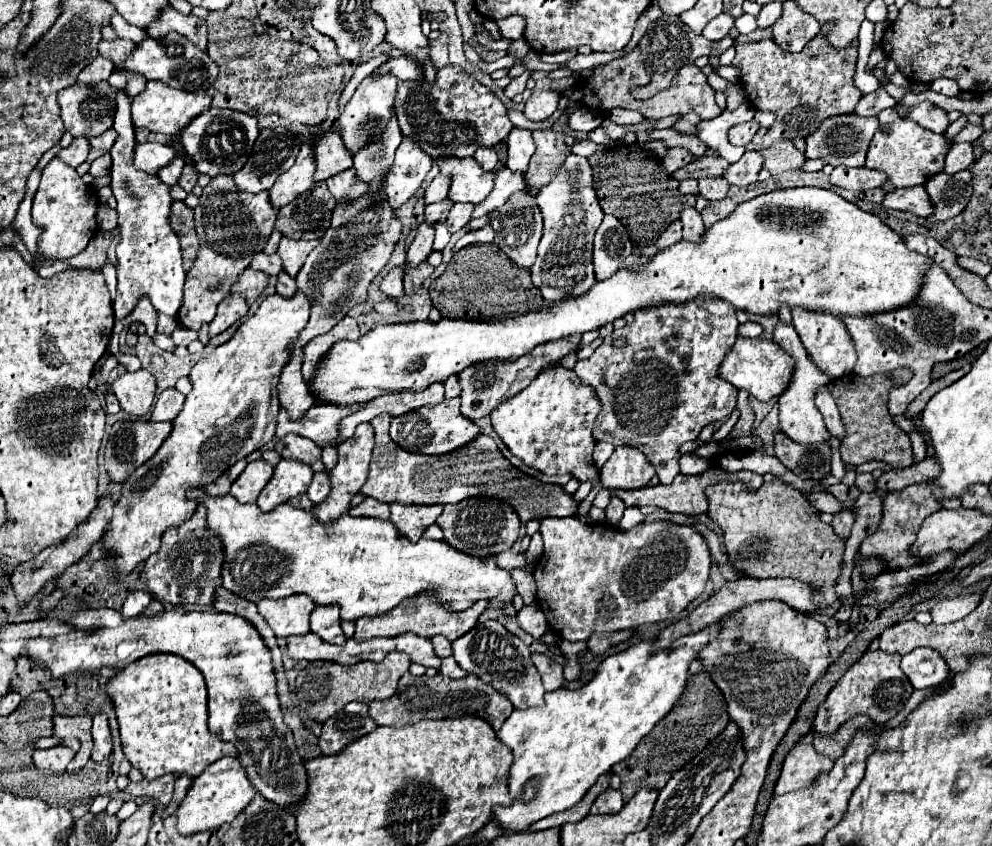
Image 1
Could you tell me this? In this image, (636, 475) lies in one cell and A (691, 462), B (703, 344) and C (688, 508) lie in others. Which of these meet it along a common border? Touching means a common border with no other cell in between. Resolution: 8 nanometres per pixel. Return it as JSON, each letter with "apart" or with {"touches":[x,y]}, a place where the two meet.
{"A":"apart","B":{"touches":[641,452]},"C":{"touches":[629,489]}}

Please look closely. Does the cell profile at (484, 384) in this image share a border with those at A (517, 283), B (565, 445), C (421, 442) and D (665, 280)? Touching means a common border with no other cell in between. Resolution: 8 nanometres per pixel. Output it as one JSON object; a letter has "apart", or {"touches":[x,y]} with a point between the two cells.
{"A":"apart","B":{"touches":[517,393]},"C":{"touches":[461,412]},"D":{"touches":[513,359]}}

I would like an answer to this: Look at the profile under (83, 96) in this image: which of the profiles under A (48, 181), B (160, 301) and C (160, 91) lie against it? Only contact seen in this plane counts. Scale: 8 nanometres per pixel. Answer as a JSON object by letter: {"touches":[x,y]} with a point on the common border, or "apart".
{"A":"apart","B":{"touches":[116,109]},"C":"apart"}

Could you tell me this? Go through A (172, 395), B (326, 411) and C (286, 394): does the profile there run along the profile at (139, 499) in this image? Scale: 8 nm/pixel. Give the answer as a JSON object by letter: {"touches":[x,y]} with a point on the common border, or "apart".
{"A":{"touches":[181,409]},"B":{"touches":[276,421]},"C":{"touches":[290,343]}}

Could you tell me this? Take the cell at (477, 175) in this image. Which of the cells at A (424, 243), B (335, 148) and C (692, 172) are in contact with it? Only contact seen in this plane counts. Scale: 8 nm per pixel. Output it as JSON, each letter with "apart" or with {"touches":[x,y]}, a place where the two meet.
{"A":"apart","B":"apart","C":"apart"}

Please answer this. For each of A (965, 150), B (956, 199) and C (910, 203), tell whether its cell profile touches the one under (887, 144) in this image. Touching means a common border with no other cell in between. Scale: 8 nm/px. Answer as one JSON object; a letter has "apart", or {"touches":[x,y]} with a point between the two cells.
{"A":{"touches":[944,159]},"B":{"touches":[932,176]},"C":{"touches":[910,186]}}

